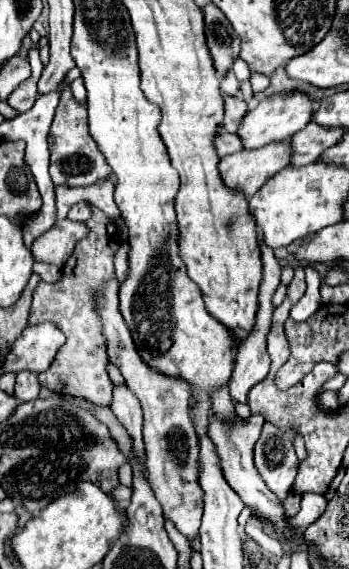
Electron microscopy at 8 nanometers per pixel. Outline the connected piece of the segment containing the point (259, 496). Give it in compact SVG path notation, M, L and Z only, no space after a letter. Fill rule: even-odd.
M209 415L209 427L207 427L207 435L211 439L211 443L215 445L215 451L219 455L219 465L223 471L225 481L233 487L233 491L243 499L245 505L249 505L255 511L255 517L259 521L263 521L265 525L271 525L275 533L279 533L283 537L283 541L289 545L291 551L297 551L297 527L289 521L283 503L279 501L279 497L267 487L267 483L261 479L255 463L253 463L253 447L261 435L263 429L263 417L261 415L251 415L249 419L241 419L235 415L233 423L227 425L223 419L219 419L217 415Z

